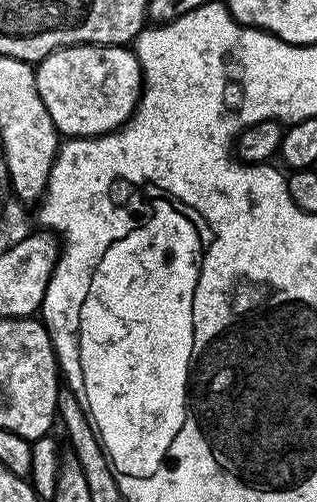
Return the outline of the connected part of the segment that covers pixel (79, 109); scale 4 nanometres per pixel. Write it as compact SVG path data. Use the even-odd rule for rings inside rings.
M128 46L64 47L36 64L37 88L51 121L65 137L96 137L129 122L141 99L143 80L136 50Z

